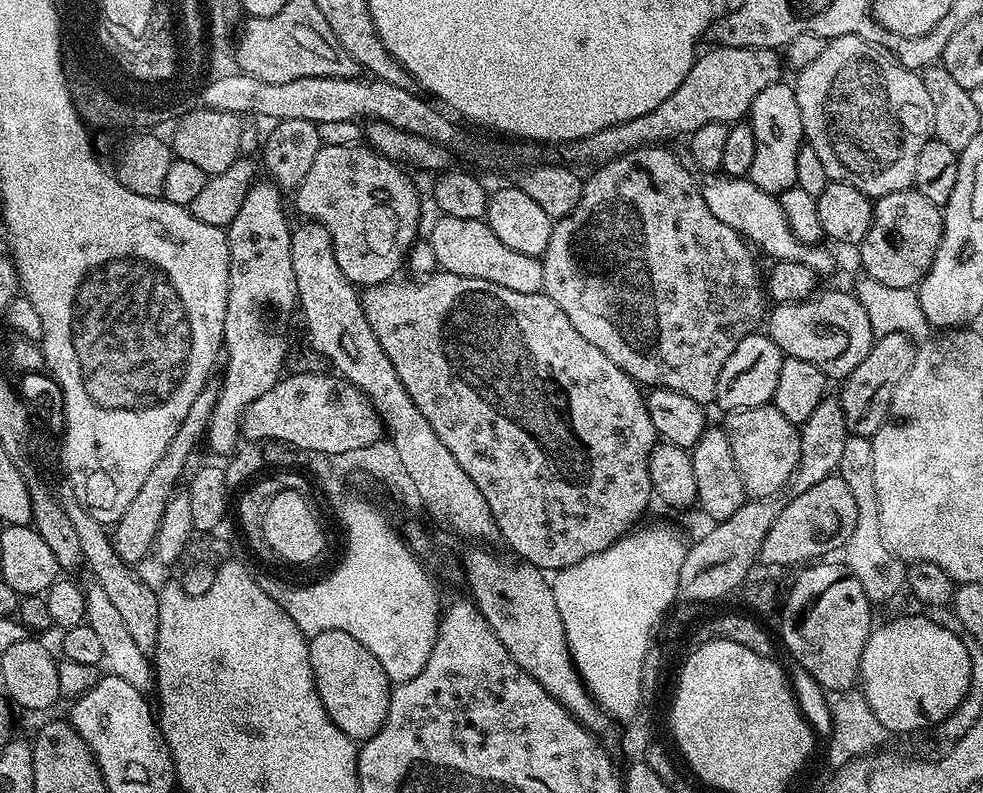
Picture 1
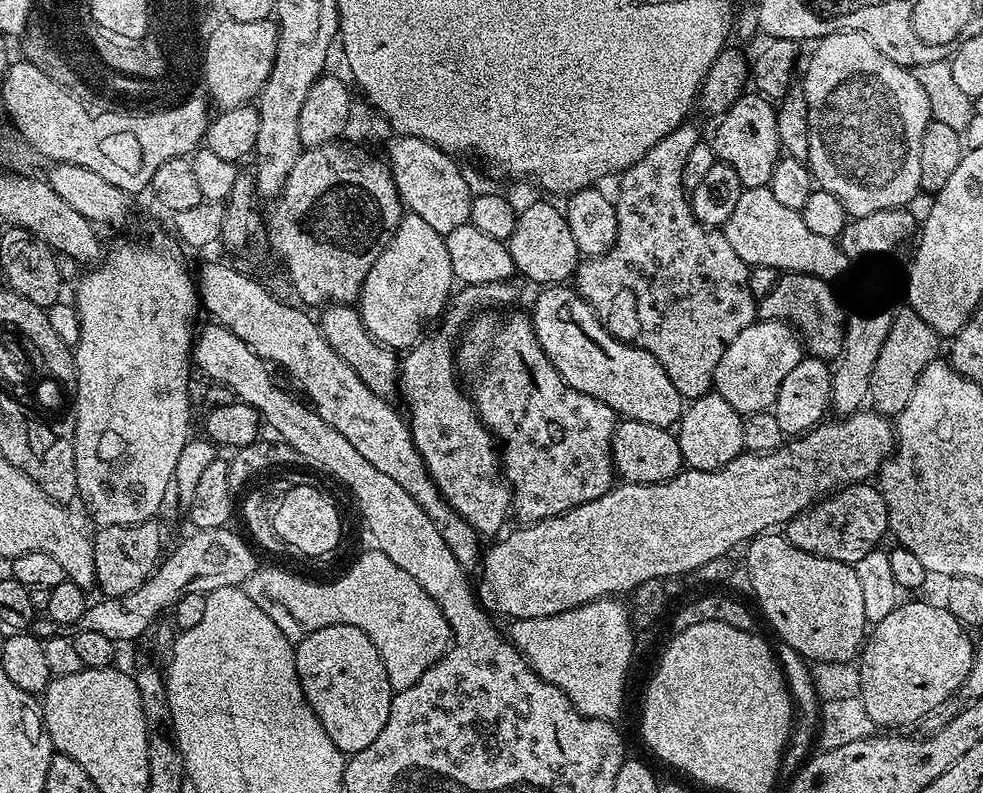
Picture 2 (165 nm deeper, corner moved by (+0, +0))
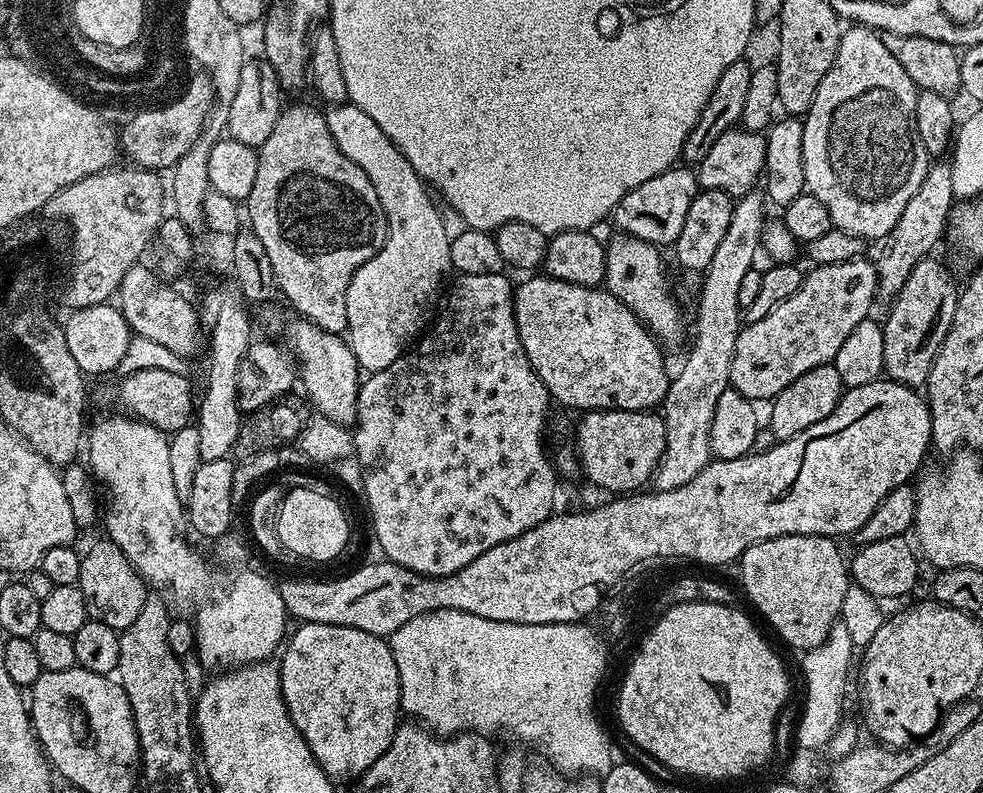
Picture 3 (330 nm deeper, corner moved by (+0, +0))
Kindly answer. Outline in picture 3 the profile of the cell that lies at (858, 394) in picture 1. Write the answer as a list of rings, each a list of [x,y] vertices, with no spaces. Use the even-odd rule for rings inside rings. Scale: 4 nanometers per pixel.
[[[929,258],[918,262],[914,270],[910,270],[910,276],[906,278],[906,284],[898,293],[887,309],[888,317],[882,320],[884,330],[884,376],[887,379],[905,384],[908,388],[923,389],[930,378],[930,370],[934,366],[934,358],[950,330],[950,322],[954,322],[954,310],[958,288],[952,285],[948,272],[936,261]]]

